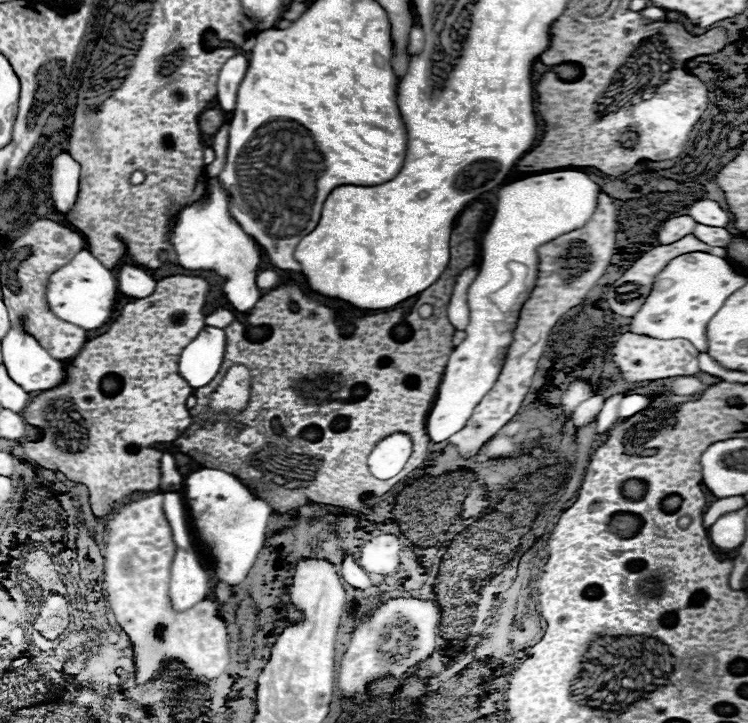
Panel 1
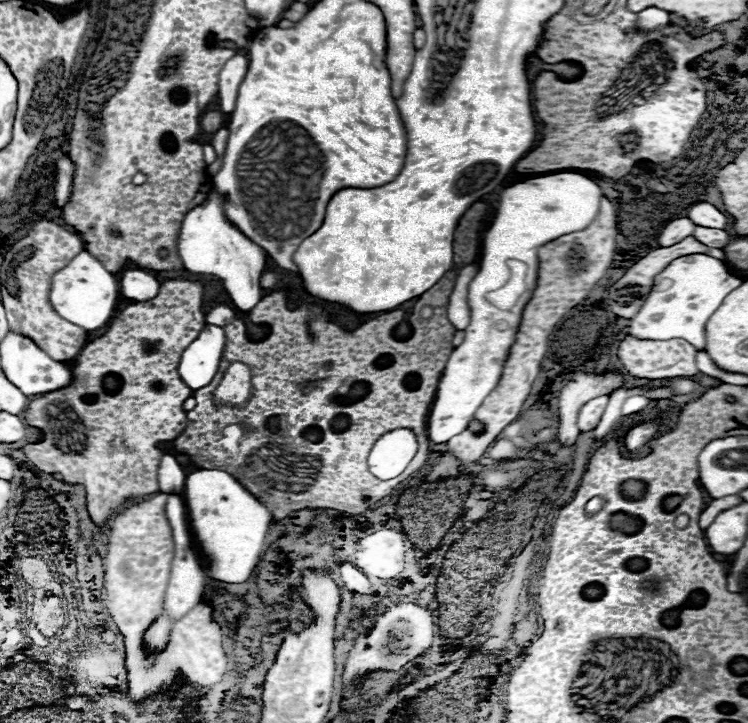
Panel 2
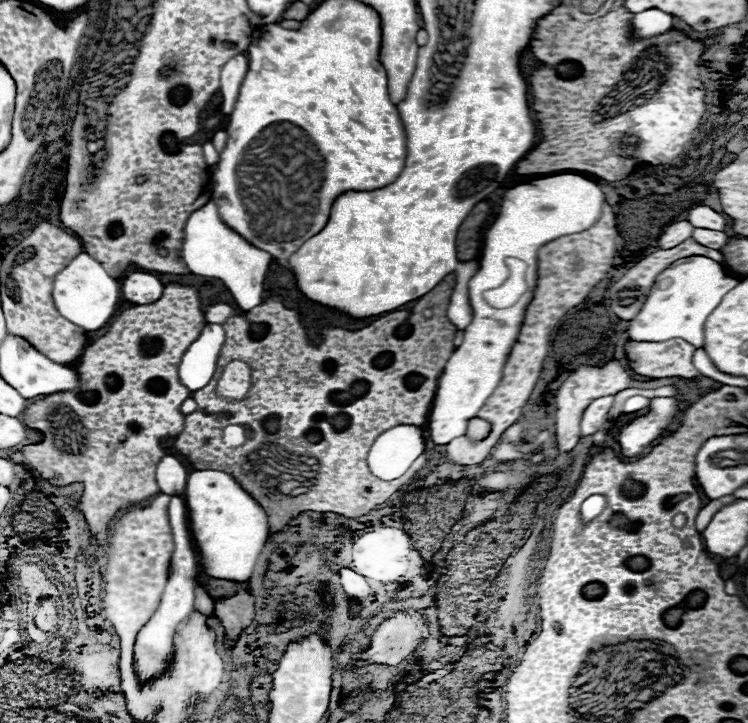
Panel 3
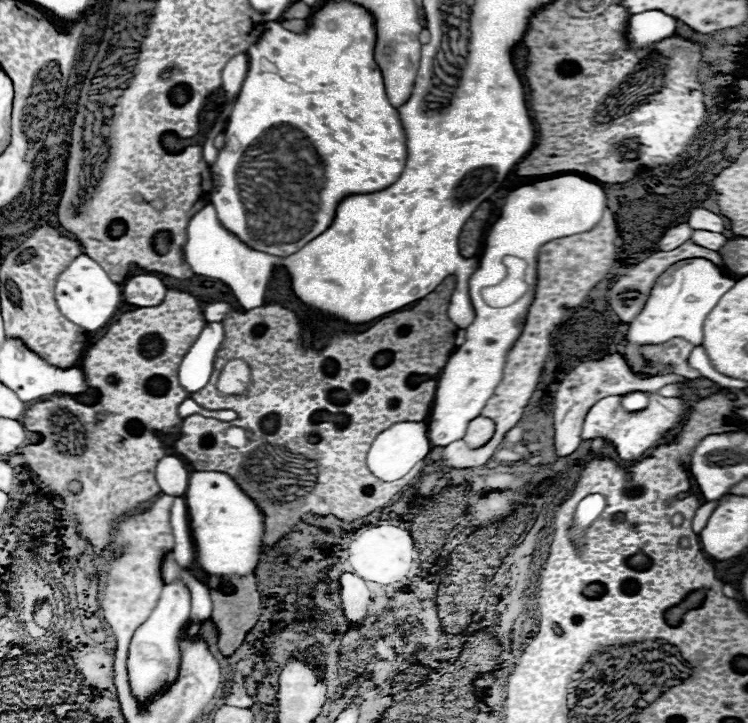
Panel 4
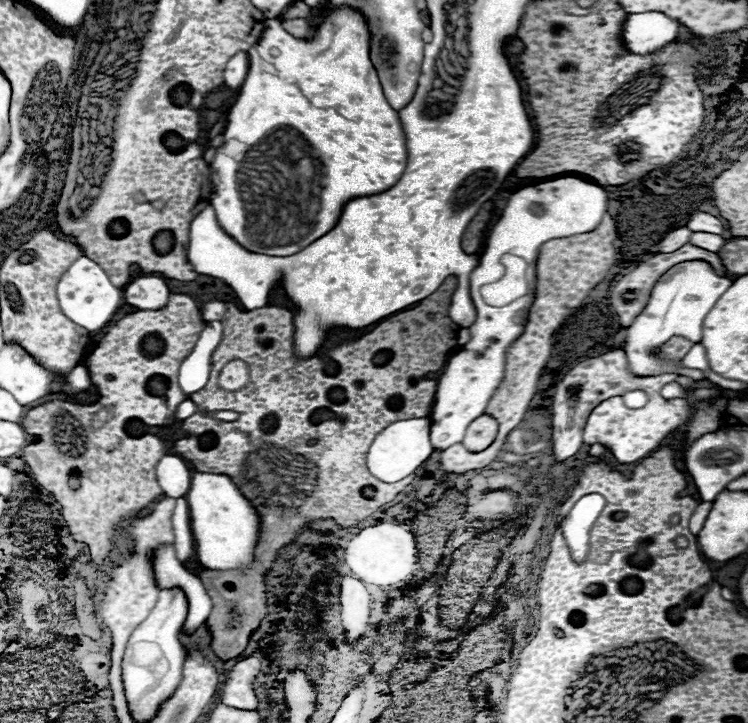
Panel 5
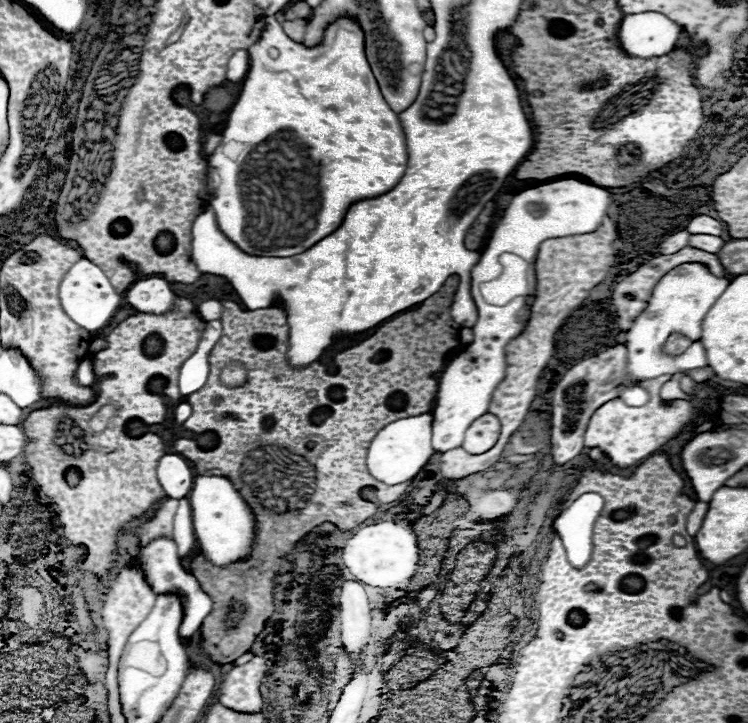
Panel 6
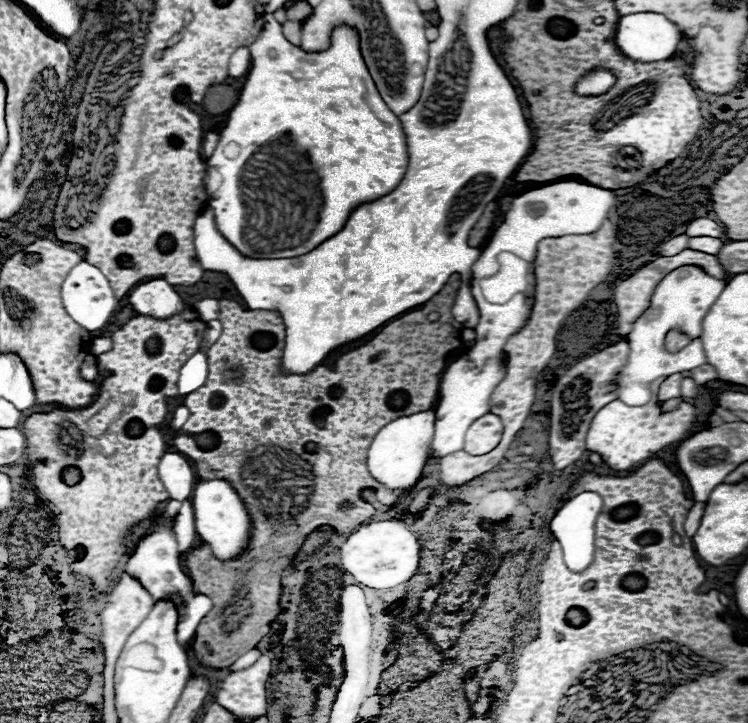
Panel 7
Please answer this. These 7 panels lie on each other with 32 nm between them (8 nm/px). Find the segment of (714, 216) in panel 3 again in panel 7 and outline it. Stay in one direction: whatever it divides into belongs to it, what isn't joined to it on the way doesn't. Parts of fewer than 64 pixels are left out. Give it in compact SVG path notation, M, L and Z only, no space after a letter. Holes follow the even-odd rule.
M698 218L698 220L692 220L688 224L688 232L686 234L688 234L688 238L692 238L692 236L712 236L712 238L720 238L724 234L724 230L722 230L720 224L712 222L708 218Z

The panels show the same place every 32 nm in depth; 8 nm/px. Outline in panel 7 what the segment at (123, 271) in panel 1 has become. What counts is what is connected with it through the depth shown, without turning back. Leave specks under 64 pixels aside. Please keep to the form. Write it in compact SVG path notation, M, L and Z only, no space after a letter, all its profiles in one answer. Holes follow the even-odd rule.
M162 278L138 284L128 294L128 302L138 314L152 318L168 318L184 308L184 300L180 298L180 294Z

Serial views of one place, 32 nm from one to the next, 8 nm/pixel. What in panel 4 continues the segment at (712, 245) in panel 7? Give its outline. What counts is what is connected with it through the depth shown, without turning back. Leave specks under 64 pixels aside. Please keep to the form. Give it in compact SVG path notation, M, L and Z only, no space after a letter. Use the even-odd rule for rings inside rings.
M694 230L692 238L690 238L694 244L702 246L702 248L708 248L708 250L720 250L728 240L722 236L722 234L716 234L716 232L698 232Z

